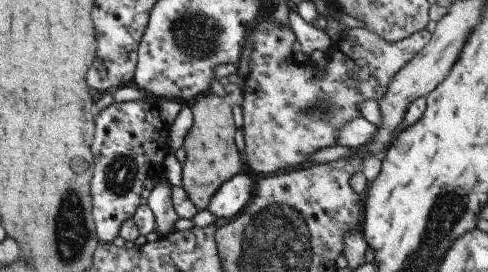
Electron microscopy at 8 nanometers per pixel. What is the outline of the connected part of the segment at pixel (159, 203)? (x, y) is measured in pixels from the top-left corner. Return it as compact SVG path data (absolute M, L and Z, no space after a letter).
M166 179L154 185L146 205L154 217L154 232L157 233L158 238L169 235L170 226L178 217L171 203L171 186Z

